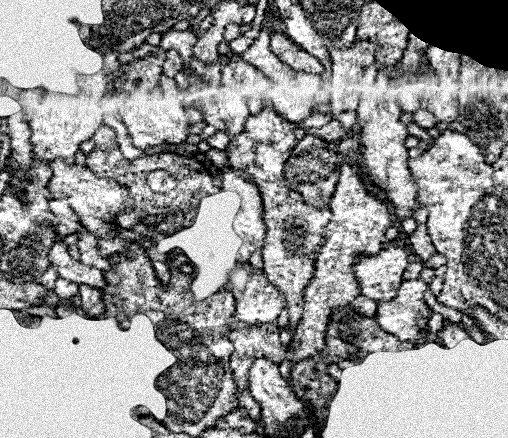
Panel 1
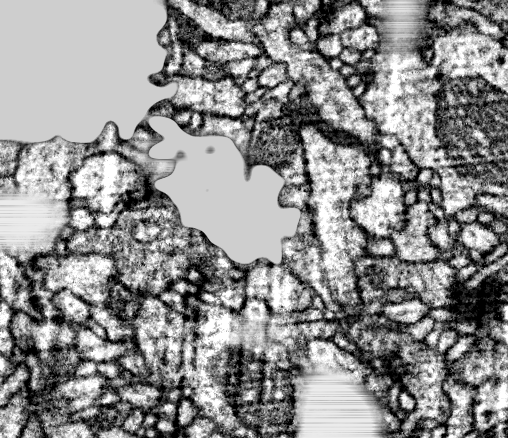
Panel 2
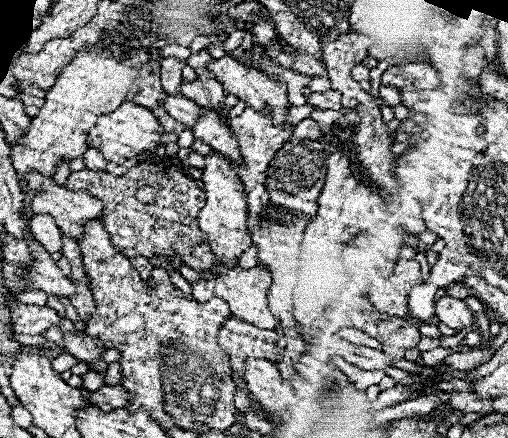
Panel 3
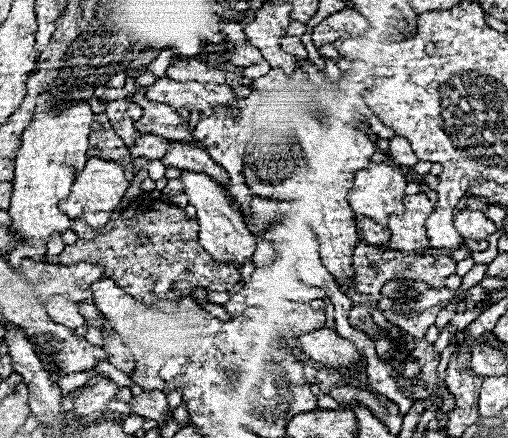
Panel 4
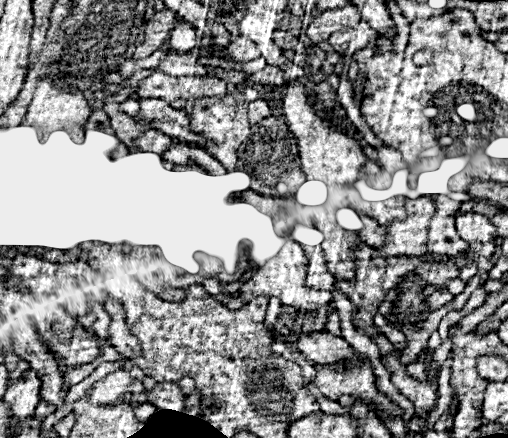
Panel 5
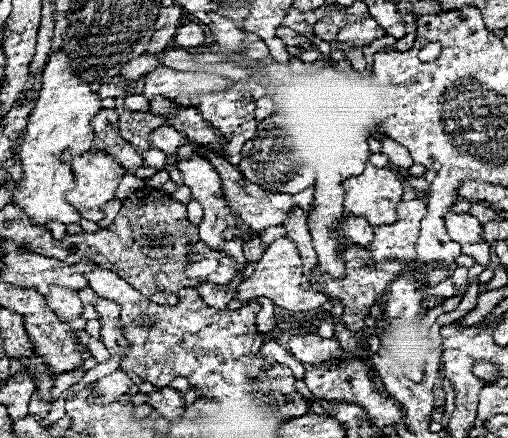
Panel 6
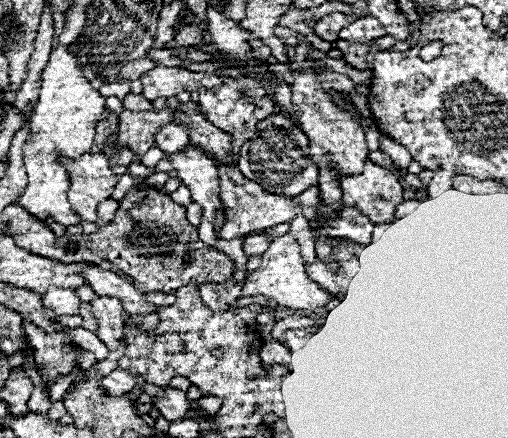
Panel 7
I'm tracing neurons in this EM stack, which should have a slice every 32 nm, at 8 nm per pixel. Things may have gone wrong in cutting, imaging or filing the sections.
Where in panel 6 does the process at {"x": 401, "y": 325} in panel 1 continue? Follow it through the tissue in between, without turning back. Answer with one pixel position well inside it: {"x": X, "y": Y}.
{"x": 395, "y": 241}

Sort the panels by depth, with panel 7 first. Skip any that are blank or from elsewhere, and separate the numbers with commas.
7, 6, 5, 4, 3, 2, 1

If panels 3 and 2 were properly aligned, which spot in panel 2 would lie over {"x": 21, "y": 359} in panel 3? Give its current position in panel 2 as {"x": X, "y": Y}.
{"x": 94, "y": 432}

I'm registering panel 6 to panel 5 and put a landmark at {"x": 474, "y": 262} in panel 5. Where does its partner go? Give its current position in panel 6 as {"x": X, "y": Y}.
{"x": 467, "y": 265}

